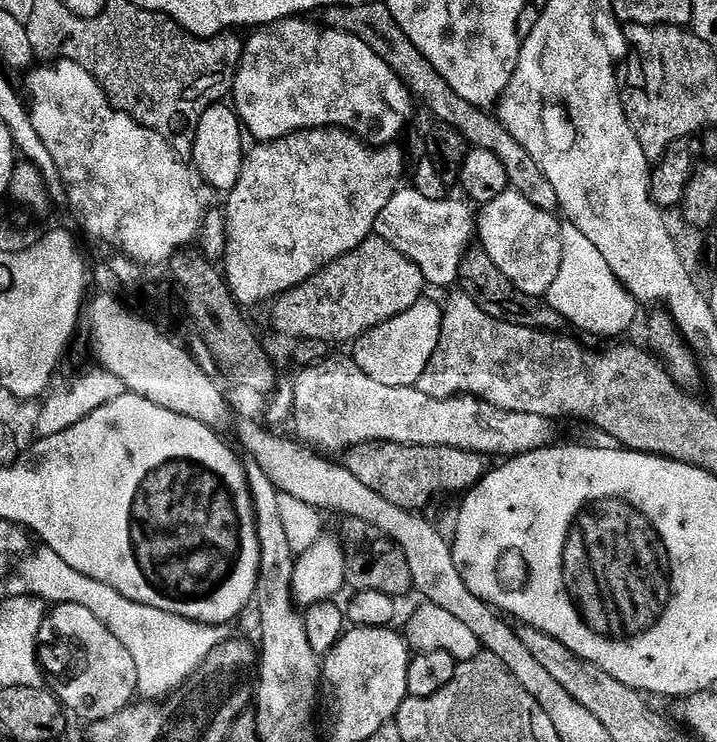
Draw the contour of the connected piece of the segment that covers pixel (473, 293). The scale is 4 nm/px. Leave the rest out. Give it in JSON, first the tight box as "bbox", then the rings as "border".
{"bbox":[458,250,565,334],"border":[[[470,250],[464,256],[458,284],[467,296],[474,298],[474,302],[478,302],[478,306],[482,306],[482,310],[486,310],[486,314],[490,314],[510,326],[524,326],[538,332],[557,334],[565,331],[564,316],[558,314],[558,310],[554,310],[554,306],[550,306],[547,299],[522,294],[522,290],[518,290],[518,286],[514,286],[514,282],[510,282],[510,278],[506,278],[506,274],[502,274],[502,270],[498,270],[498,266],[494,266],[490,254],[486,254],[482,250]]]}

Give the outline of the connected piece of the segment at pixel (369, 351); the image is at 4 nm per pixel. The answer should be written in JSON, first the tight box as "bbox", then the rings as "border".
{"bbox":[354,299,444,388],"border":[[[420,299],[417,304],[410,306],[410,310],[382,322],[382,326],[355,341],[354,363],[370,378],[374,378],[374,382],[403,388],[419,385],[426,366],[430,366],[430,358],[434,358],[434,350],[438,350],[444,317],[443,307],[428,299]]]}

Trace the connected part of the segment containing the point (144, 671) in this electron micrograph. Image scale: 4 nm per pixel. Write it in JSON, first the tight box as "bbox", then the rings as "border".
{"bbox":[11,550,233,702],"border":[[[47,550],[41,552],[34,560],[25,559],[24,568],[17,572],[15,569],[11,595],[36,596],[52,606],[86,606],[86,610],[90,610],[90,614],[101,620],[112,631],[114,638],[118,638],[118,642],[130,650],[130,658],[134,658],[134,666],[138,666],[136,690],[145,701],[160,702],[163,696],[170,695],[175,688],[183,689],[203,669],[208,655],[233,639],[232,624],[199,624],[178,614],[139,604],[118,594],[114,586],[106,586],[106,582],[98,582],[74,570],[74,566],[58,558],[58,554]]]}

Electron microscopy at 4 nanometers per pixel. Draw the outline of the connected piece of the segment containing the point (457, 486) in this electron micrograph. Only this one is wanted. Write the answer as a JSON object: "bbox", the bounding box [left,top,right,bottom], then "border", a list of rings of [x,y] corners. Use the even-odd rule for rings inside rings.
{"bbox":[350,444,490,512],"border":[[[360,444],[350,453],[350,467],[358,482],[370,486],[386,502],[402,506],[411,512],[420,512],[443,496],[470,492],[490,470],[489,457],[458,450],[450,446],[410,446],[409,444]]]}

